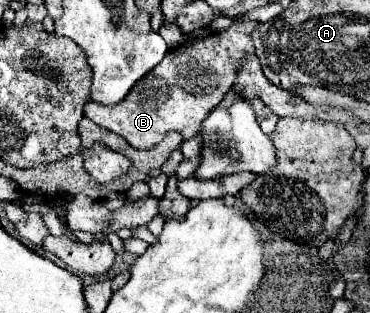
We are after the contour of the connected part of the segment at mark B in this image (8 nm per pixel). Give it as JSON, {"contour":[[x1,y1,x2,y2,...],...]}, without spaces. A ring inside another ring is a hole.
{"contour":[[240,20,222,32,210,34,202,42,182,44,168,50,162,62,140,78,140,82,136,82,124,102,116,106,88,102,84,106,84,116,88,116,94,124,122,136,128,144,140,150,154,148,170,130,180,132,184,140,192,140,200,132,204,118,232,88,242,62,254,56,252,32,256,26,258,22]]}

